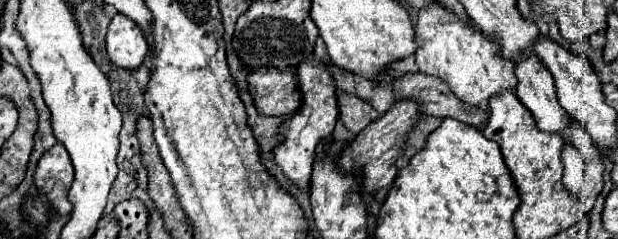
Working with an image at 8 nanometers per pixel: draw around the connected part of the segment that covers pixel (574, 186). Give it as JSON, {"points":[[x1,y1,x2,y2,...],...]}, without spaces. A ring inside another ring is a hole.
{"points":[[565,140,565,148,561,152,561,162,563,162,563,184,565,184,565,190,569,190,575,198,581,196,583,188,585,188,585,164,583,164,583,156,579,152,579,148]]}

